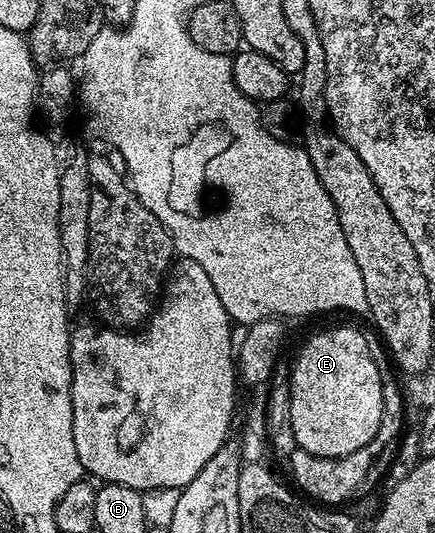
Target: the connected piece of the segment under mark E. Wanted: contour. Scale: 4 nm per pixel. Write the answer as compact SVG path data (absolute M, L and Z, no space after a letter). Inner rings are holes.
M340 325L337 329L324 329L321 333L316 333L300 349L300 354L296 357L296 362L291 362L290 376L288 378L288 422L292 428L291 440L296 440L295 444L299 448L310 451L310 455L319 457L341 457L350 455L350 451L358 451L358 447L366 447L374 435L378 435L378 423L382 423L382 375L378 371L378 363L374 363L374 355L370 355L369 338L364 338L364 333L360 329L355 329L352 325Z

